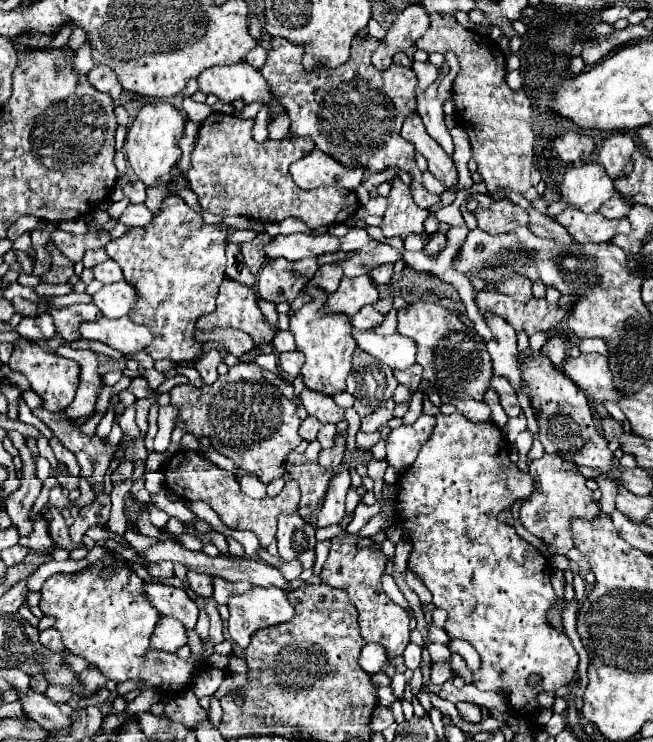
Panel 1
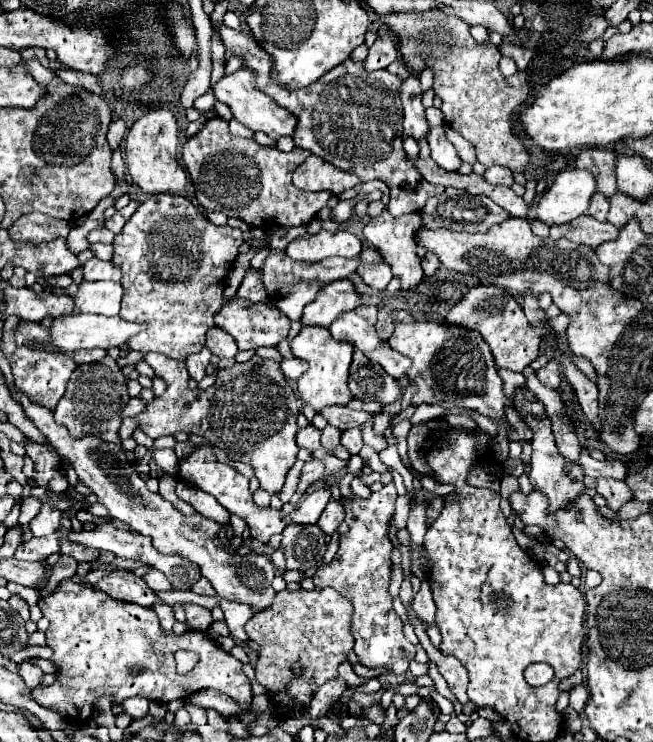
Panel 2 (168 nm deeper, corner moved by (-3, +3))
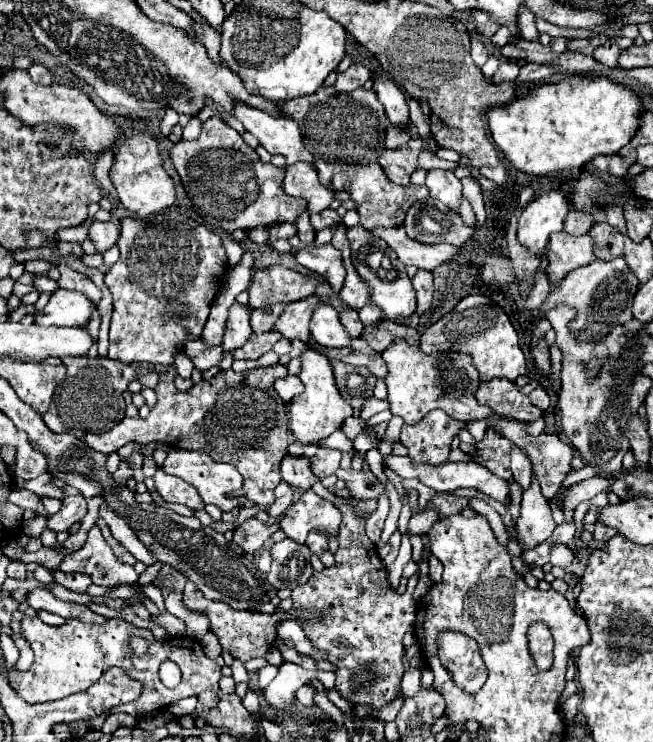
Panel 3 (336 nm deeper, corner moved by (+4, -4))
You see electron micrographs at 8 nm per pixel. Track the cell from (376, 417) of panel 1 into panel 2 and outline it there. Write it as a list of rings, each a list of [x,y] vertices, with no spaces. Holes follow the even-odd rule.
[[[353,427],[353,429],[347,429],[343,431],[341,435],[341,445],[347,447],[349,453],[357,455],[359,449],[363,447],[363,439],[361,439],[361,427]]]

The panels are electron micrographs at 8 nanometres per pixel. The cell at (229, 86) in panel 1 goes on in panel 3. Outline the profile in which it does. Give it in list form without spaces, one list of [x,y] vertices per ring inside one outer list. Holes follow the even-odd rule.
[[[236,104],[234,116],[260,140],[262,148],[266,148],[270,154],[284,156],[286,164],[294,164],[298,160],[308,164],[314,162],[314,156],[304,148],[300,128],[296,122],[292,122],[292,118],[274,120],[266,112],[248,108],[246,104]]]

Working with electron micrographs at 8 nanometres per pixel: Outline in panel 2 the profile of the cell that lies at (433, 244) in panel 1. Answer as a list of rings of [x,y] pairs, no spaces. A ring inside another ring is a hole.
[[[429,251],[425,257],[423,257],[423,261],[421,261],[421,267],[423,267],[425,275],[433,275],[433,273],[439,269],[439,265],[441,265],[441,263],[439,263],[437,259],[439,259],[439,257],[437,257],[435,253],[431,253],[431,251]]]

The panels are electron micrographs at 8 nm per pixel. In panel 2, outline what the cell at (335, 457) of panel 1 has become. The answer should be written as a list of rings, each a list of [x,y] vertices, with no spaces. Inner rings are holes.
[[[313,459],[313,461],[309,461],[309,463],[303,467],[303,471],[301,471],[299,487],[297,487],[295,495],[291,497],[291,503],[295,505],[295,503],[303,497],[303,493],[307,491],[307,487],[313,485],[315,481],[319,481],[323,475],[325,475],[325,463],[323,463],[321,459]]]

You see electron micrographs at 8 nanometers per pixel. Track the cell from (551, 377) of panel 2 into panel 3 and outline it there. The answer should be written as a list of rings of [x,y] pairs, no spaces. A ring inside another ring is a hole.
[[[538,386],[538,388],[530,394],[530,398],[532,398],[532,404],[538,406],[542,412],[546,412],[546,408],[550,406],[550,398],[548,398],[548,394],[546,394],[546,390],[544,390],[542,386]]]

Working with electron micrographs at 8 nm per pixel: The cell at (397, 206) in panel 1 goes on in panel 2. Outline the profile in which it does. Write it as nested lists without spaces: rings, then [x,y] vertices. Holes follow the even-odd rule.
[[[387,209],[373,217],[365,227],[363,235],[365,239],[379,249],[379,253],[385,257],[385,261],[391,265],[393,275],[401,279],[401,289],[413,289],[421,279],[423,279],[423,269],[421,269],[421,259],[417,257],[417,231],[423,229],[423,219],[421,213],[407,213],[401,217],[393,217]]]

